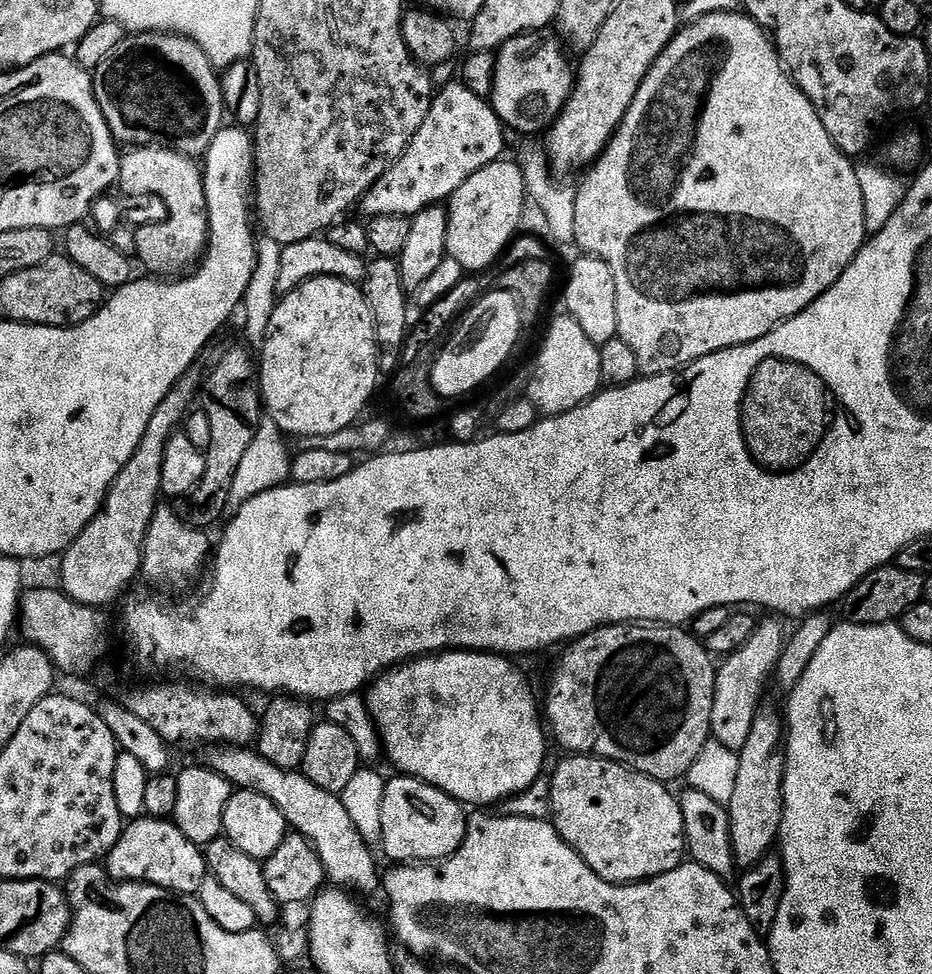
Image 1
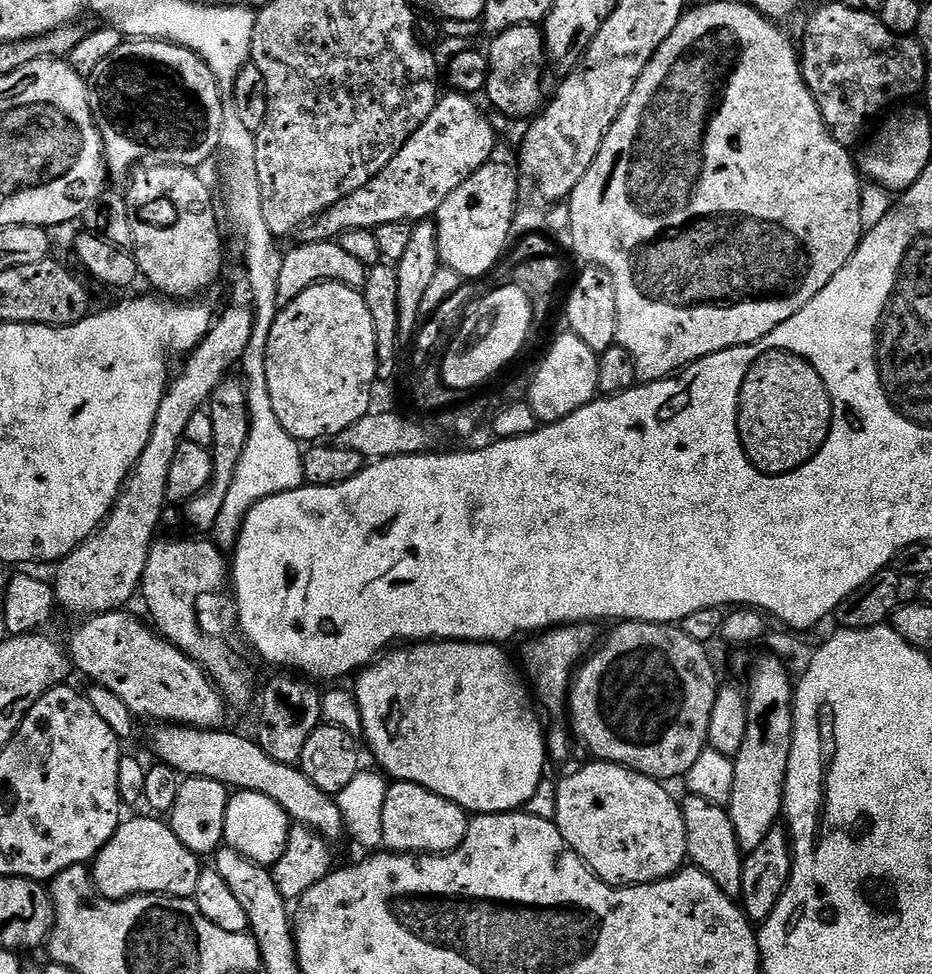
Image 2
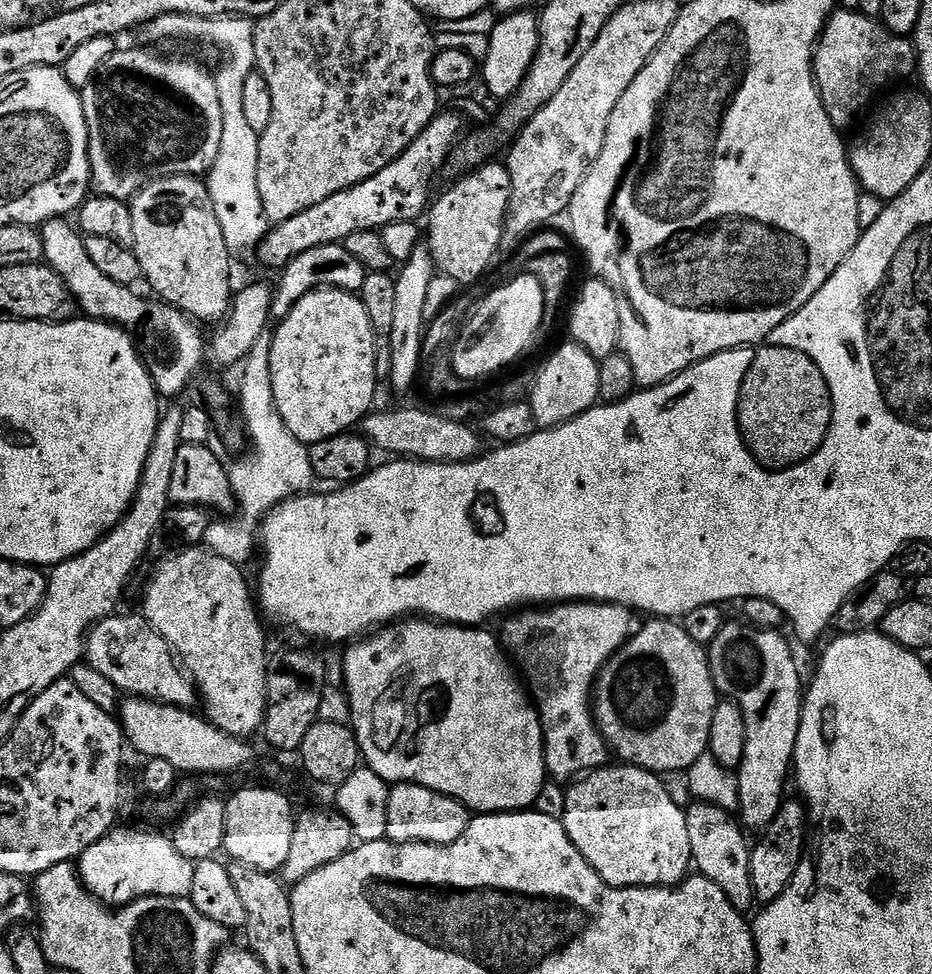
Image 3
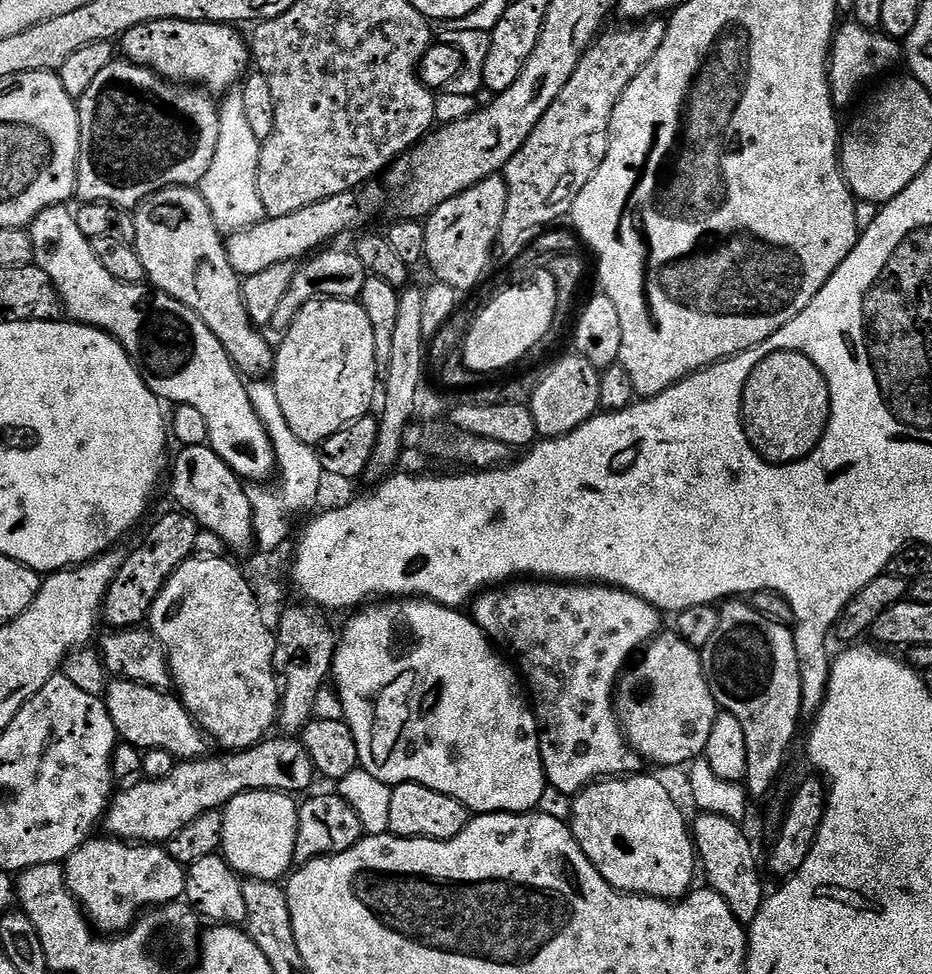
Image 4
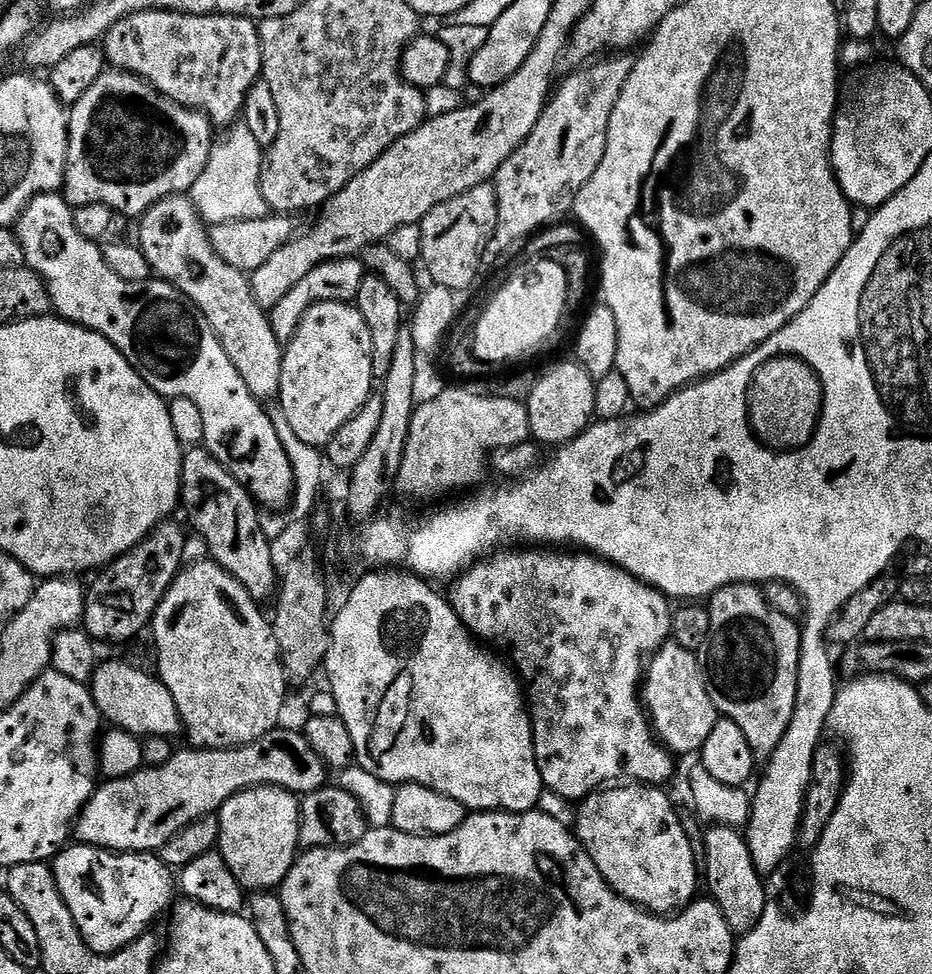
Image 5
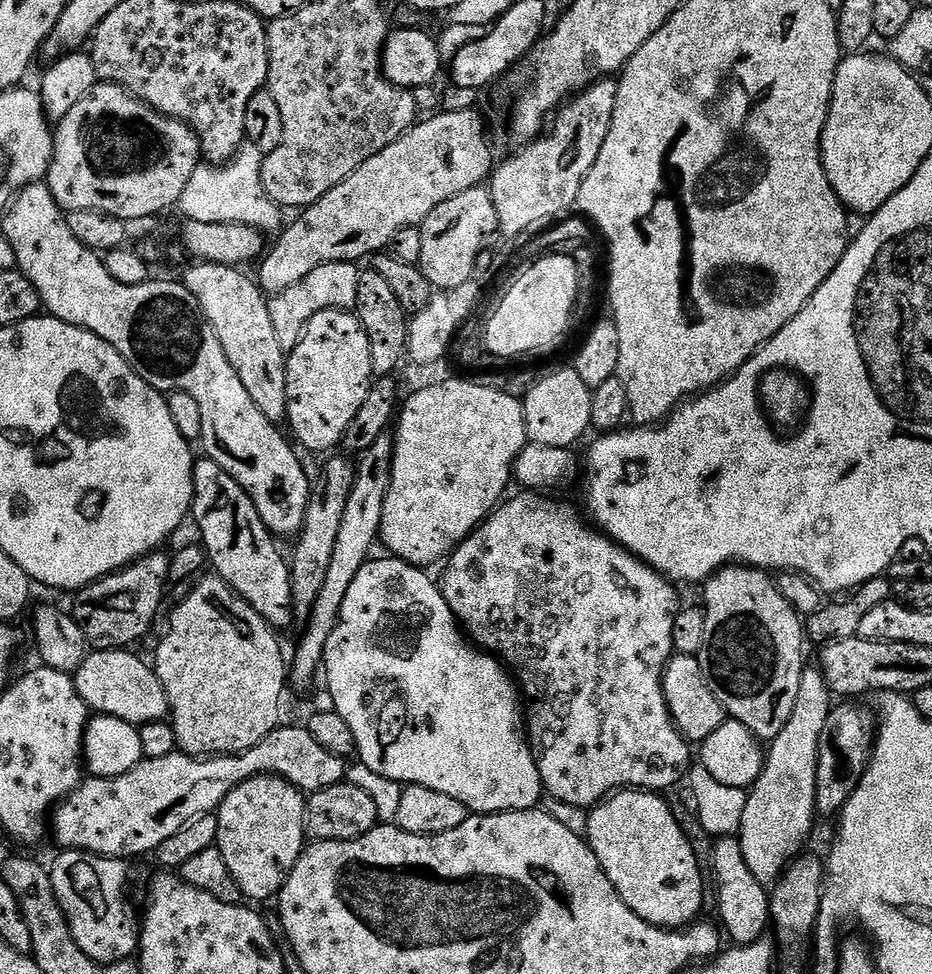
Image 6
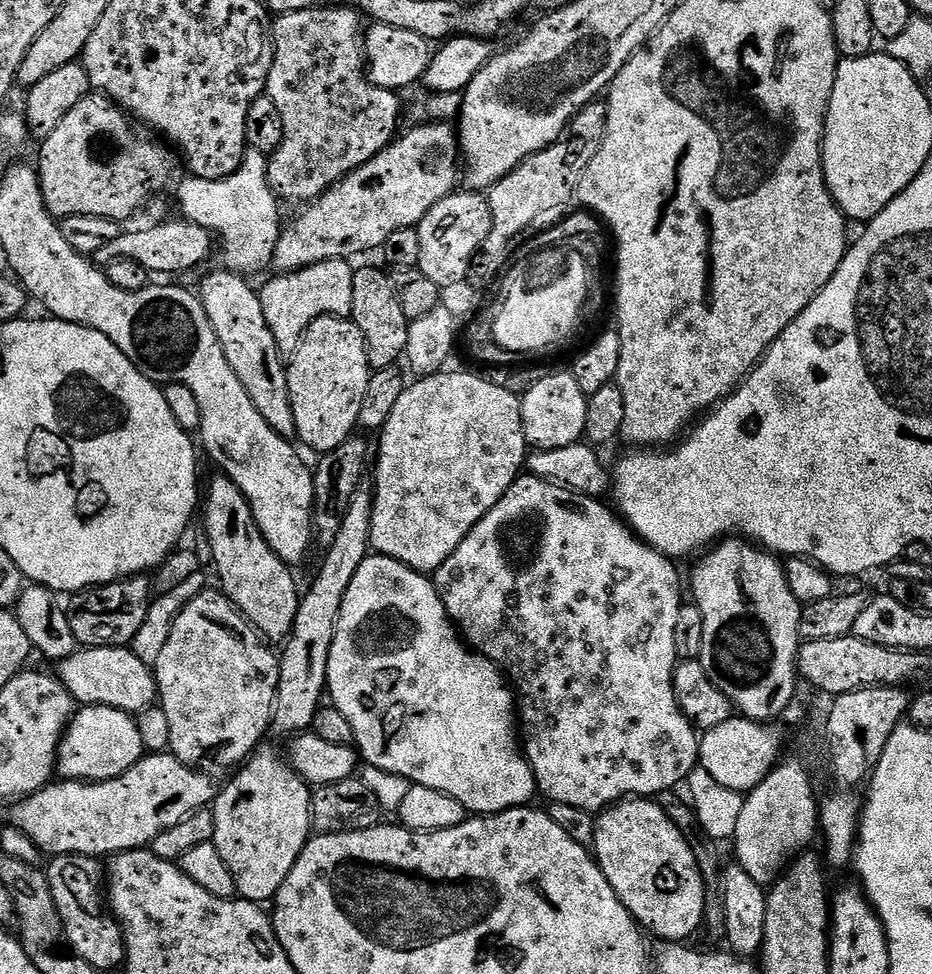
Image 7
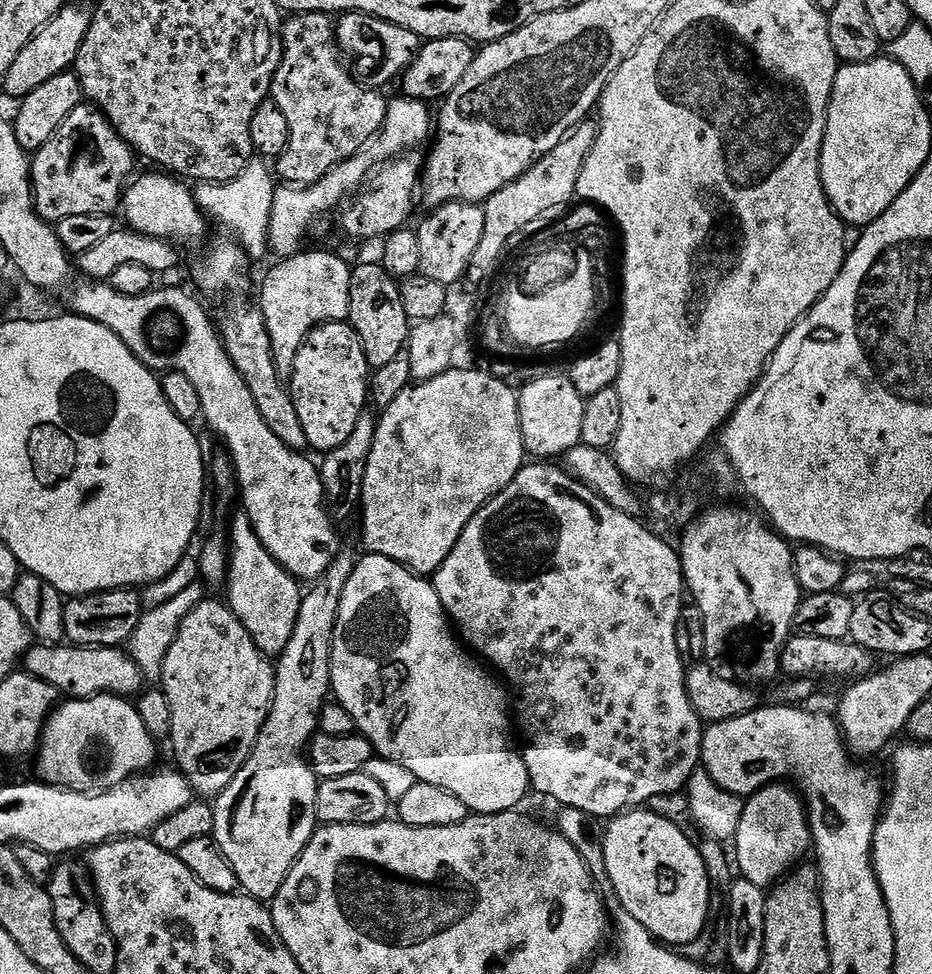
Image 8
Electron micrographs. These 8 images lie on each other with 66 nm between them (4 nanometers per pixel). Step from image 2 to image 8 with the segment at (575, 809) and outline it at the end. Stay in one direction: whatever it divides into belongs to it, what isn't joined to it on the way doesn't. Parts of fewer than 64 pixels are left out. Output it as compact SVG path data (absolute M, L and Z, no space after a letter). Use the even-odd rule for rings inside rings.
M628 810L607 821L604 829L606 850L606 874L617 896L619 907L626 909L648 933L665 946L681 946L694 942L710 922L710 894L712 880L704 865L704 859L693 837L682 834L674 822L647 810Z

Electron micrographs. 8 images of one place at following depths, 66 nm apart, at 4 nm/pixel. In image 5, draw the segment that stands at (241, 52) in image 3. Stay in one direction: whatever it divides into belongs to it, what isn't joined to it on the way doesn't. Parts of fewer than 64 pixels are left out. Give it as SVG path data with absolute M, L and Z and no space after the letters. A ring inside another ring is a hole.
M237 122L227 129L224 141L213 147L206 162L206 170L194 182L190 193L192 205L200 217L209 225L225 224L235 220L253 220L269 215L270 209L266 198L262 198L260 171L264 161L265 149L258 146L250 126Z

